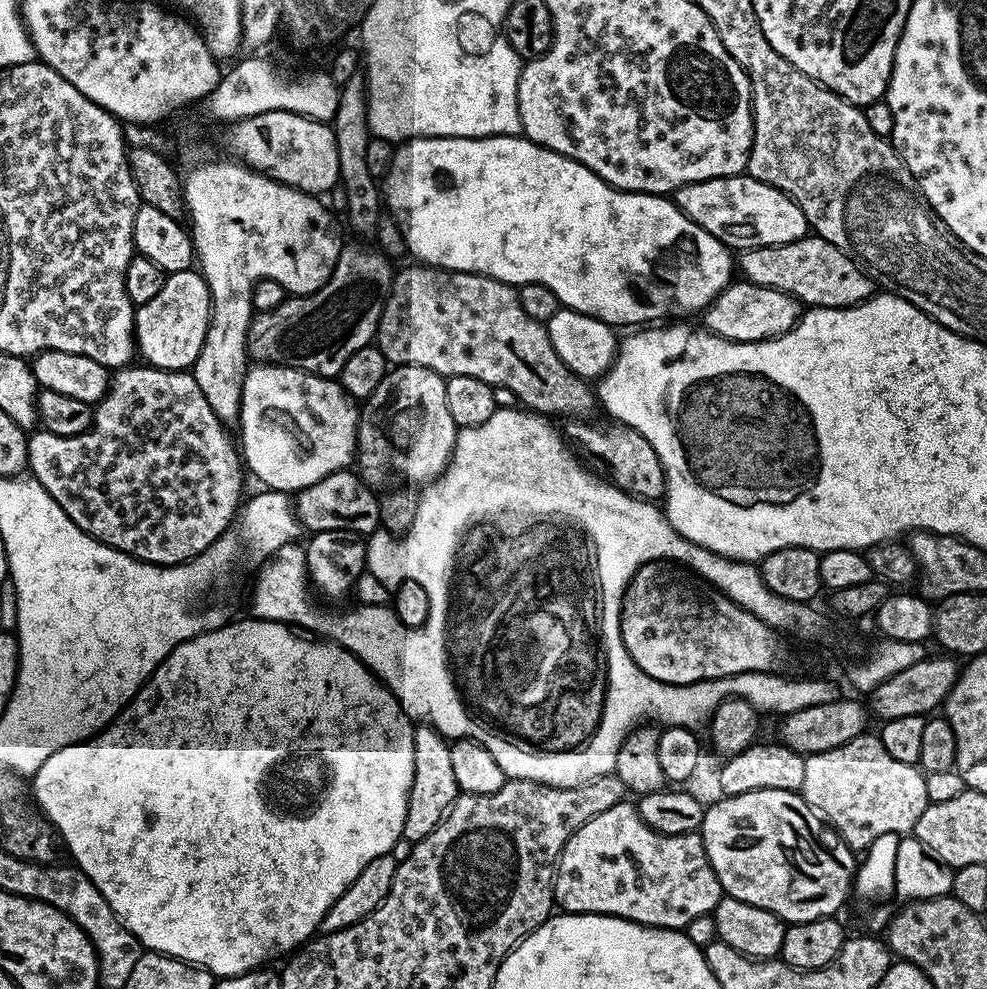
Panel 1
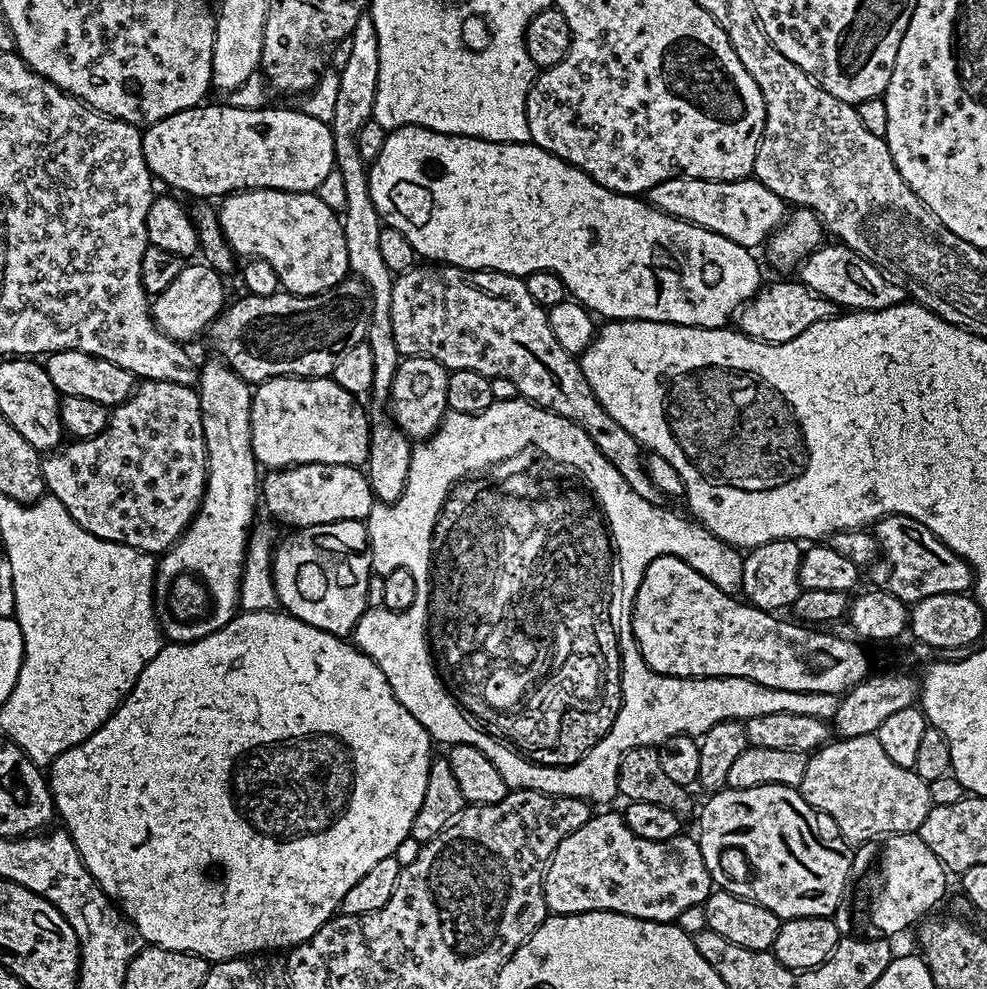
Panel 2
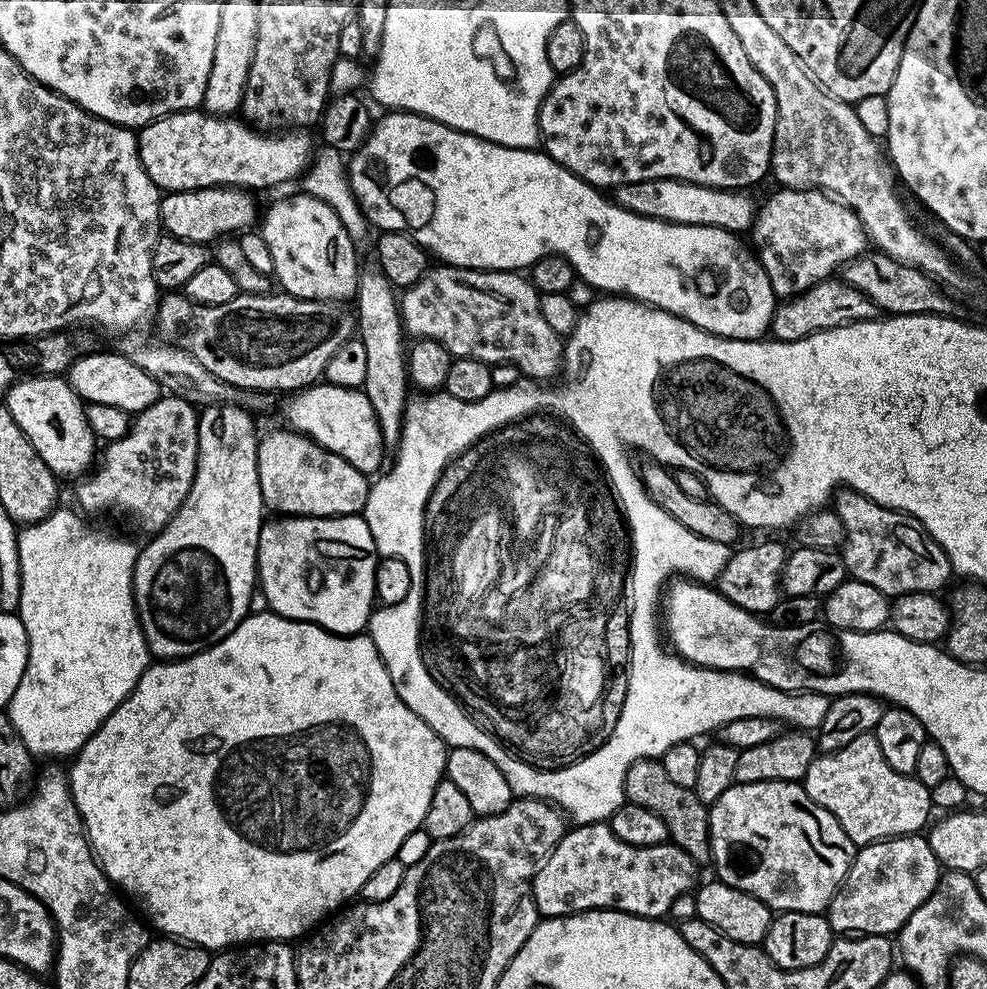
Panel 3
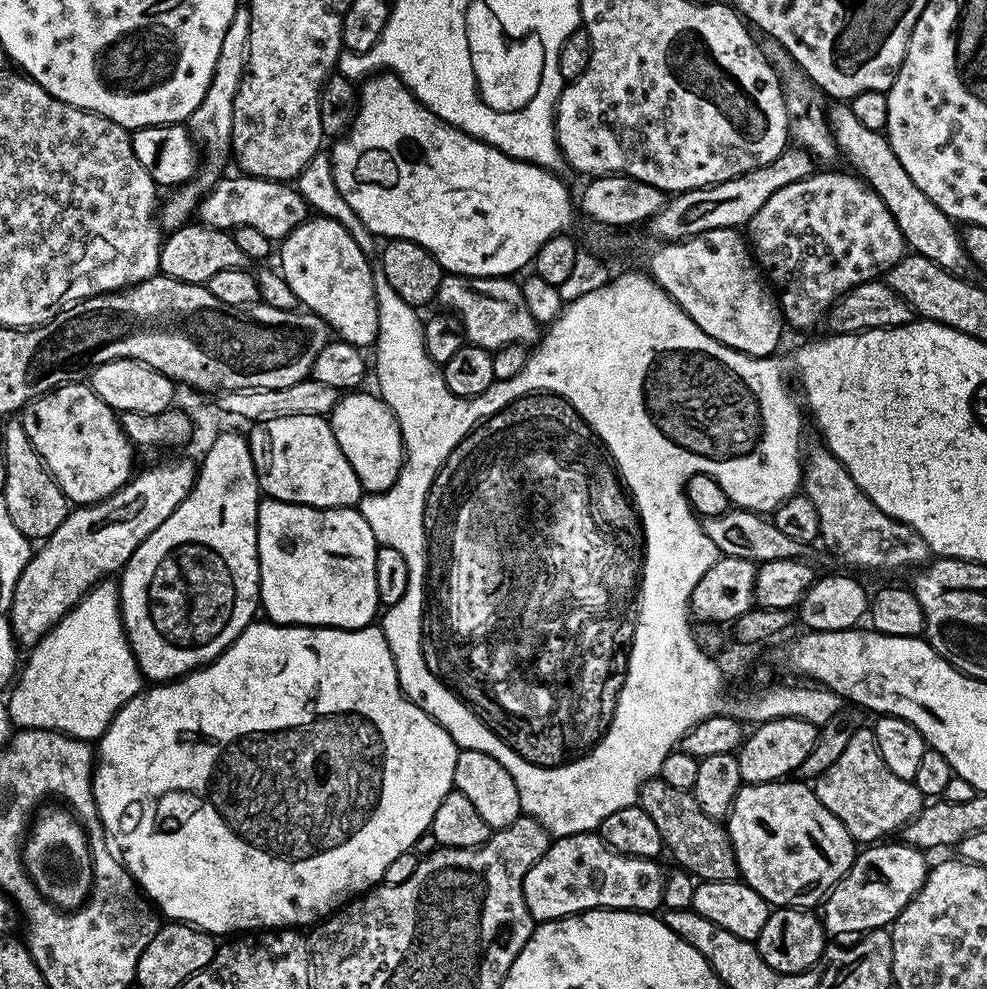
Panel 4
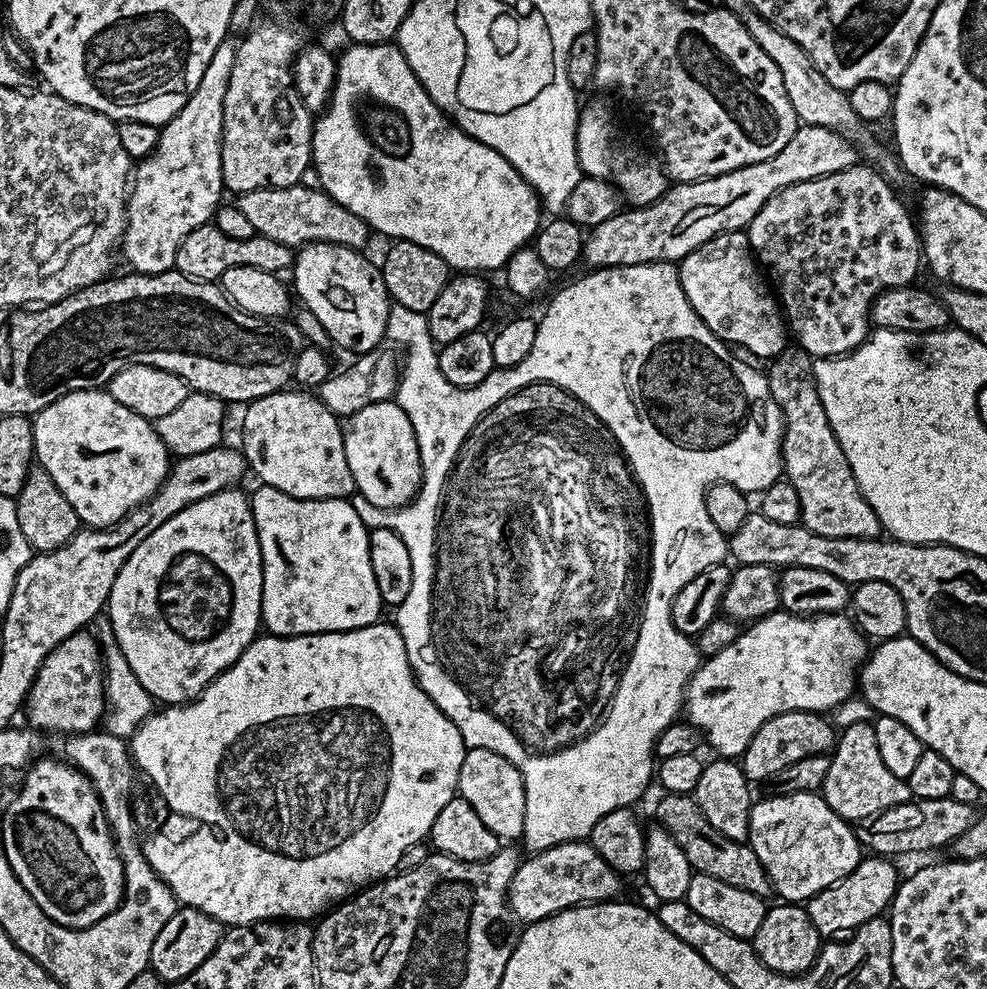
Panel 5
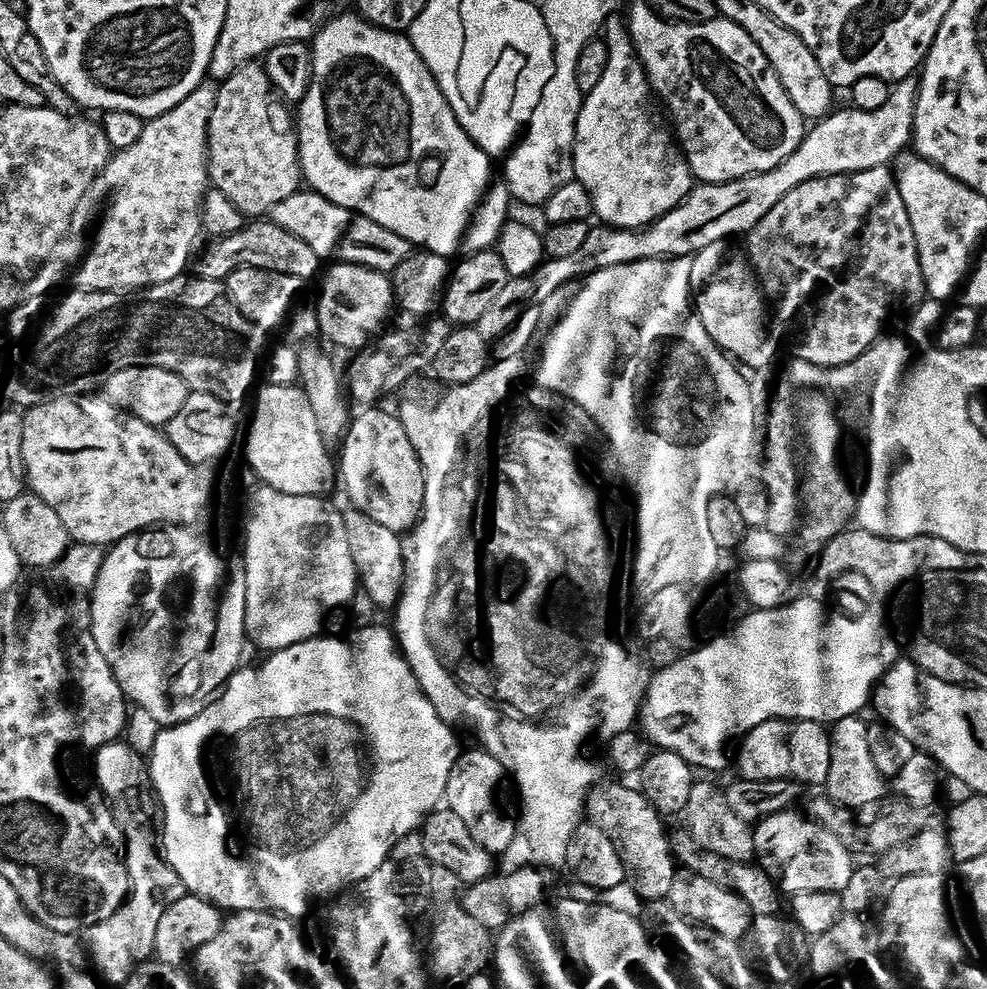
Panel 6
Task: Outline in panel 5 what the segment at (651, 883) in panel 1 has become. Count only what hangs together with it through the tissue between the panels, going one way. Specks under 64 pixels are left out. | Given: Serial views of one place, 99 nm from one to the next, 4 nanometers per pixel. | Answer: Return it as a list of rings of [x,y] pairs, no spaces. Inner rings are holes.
[[[571,840],[521,859],[518,870],[508,887],[508,908],[521,925],[527,926],[539,920],[550,918],[567,908],[577,908],[580,904],[615,901],[619,897],[616,895],[620,892],[620,880],[622,880],[621,873],[615,872],[592,849],[591,843]]]

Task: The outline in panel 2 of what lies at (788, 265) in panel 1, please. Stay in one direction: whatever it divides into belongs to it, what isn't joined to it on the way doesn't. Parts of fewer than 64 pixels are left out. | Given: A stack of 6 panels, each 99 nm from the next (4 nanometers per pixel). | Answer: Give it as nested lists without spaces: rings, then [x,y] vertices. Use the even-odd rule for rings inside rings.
[[[839,242],[825,243],[807,256],[798,269],[798,279],[800,283],[810,286],[810,290],[822,294],[822,298],[834,302],[844,310],[877,312],[905,303],[906,300],[903,283],[897,282],[879,266],[871,264],[869,260],[851,252]]]

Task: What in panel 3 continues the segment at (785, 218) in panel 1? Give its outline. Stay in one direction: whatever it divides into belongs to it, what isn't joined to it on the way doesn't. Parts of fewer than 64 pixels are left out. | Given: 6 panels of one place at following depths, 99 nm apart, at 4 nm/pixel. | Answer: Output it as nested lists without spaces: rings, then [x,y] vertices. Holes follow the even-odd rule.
[[[650,178],[633,184],[620,184],[614,189],[614,199],[626,210],[630,210],[639,216],[665,220],[671,224],[701,224],[711,228],[724,228],[727,232],[744,234],[751,229],[758,211],[757,201],[748,197],[749,193],[744,190],[729,190],[726,188],[707,188],[701,184],[691,184],[685,180],[674,178]]]

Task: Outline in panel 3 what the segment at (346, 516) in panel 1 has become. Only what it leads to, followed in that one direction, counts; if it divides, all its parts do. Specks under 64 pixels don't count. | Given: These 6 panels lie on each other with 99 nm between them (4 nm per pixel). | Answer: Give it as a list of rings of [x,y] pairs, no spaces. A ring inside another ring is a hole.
[[[291,430],[261,435],[256,446],[265,509],[280,516],[355,516],[363,513],[370,480],[346,458]]]

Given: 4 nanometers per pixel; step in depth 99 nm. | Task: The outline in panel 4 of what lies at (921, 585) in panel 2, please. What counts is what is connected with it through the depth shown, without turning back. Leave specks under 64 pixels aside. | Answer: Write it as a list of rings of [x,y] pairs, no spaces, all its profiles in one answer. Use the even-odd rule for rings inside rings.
[[[826,446],[812,448],[808,457],[802,460],[802,492],[814,502],[814,510],[818,510],[820,523],[820,540],[828,548],[833,548],[842,559],[856,568],[869,568],[872,572],[900,572],[903,568],[919,569],[929,563],[928,543],[922,539],[912,527],[887,516],[868,495],[854,482],[854,478],[846,470],[846,466]]]

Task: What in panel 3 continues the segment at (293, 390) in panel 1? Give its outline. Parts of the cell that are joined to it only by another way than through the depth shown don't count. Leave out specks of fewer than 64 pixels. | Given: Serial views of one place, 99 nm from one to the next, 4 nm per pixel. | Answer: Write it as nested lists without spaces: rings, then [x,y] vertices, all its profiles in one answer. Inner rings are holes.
[[[317,382],[297,391],[289,400],[292,401],[288,404],[287,427],[291,431],[308,436],[315,444],[321,444],[326,450],[346,458],[346,462],[350,462],[350,466],[359,472],[376,474],[385,467],[386,445],[374,414],[374,406],[370,406],[370,398],[366,398],[363,390]]]

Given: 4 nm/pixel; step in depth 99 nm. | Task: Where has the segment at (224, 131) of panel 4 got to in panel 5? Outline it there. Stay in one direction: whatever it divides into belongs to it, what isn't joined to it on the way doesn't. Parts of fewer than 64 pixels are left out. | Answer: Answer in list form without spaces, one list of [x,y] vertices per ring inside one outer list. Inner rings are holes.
[[[225,42],[218,46],[218,50],[214,50],[214,58],[210,58],[210,66],[206,66],[206,70],[202,74],[202,82],[198,82],[198,86],[194,90],[194,94],[189,96],[186,106],[178,115],[163,125],[160,141],[156,143],[151,155],[139,161],[134,183],[128,193],[126,231],[122,236],[124,256],[133,264],[136,272],[144,272],[149,276],[175,269],[178,246],[182,246],[182,238],[186,238],[186,234],[190,234],[190,230],[209,223],[222,204],[220,195],[225,195],[226,189],[222,178],[220,143],[224,141],[226,86],[230,86],[230,70],[234,70],[235,57],[235,43]]]

